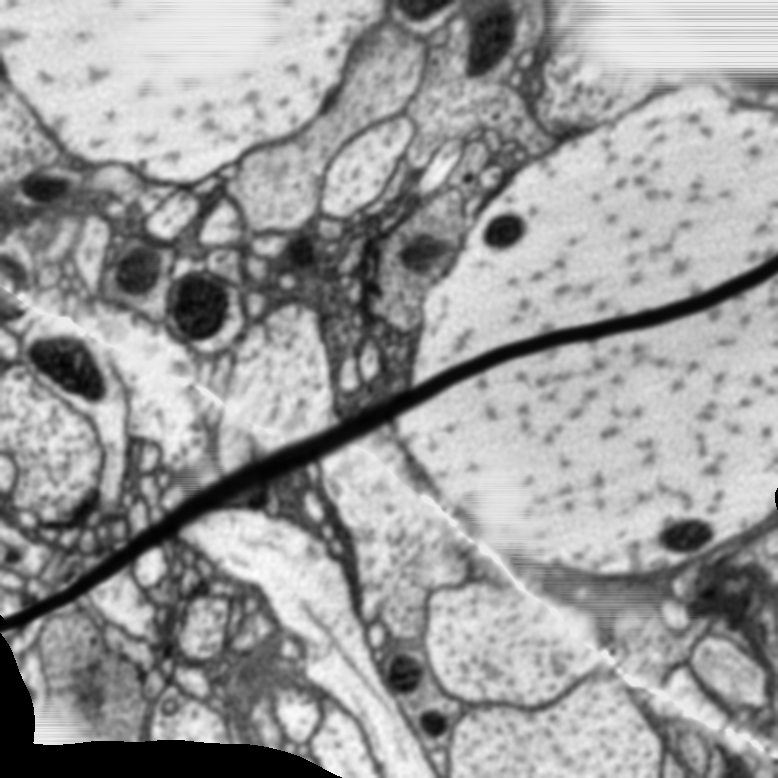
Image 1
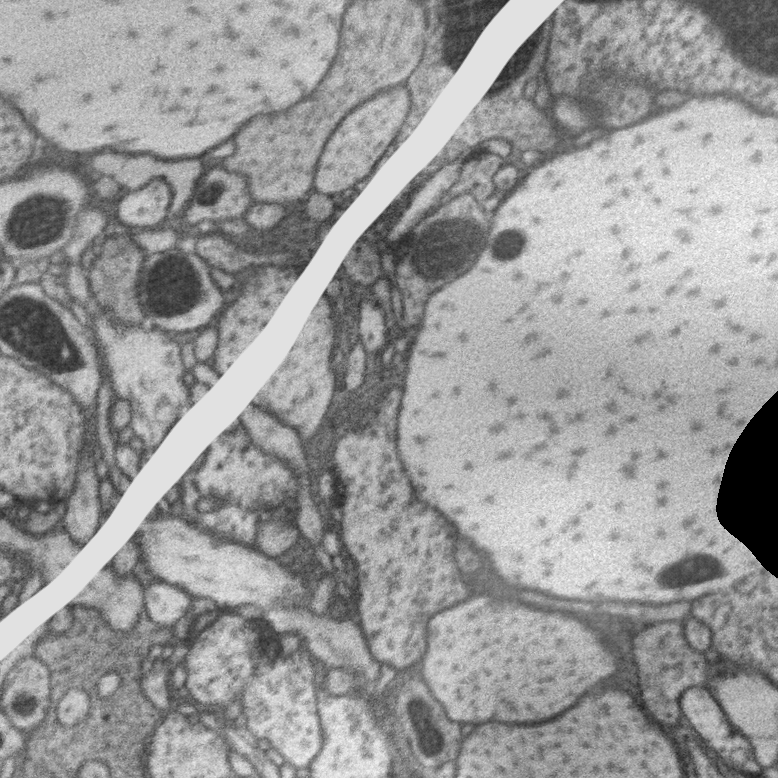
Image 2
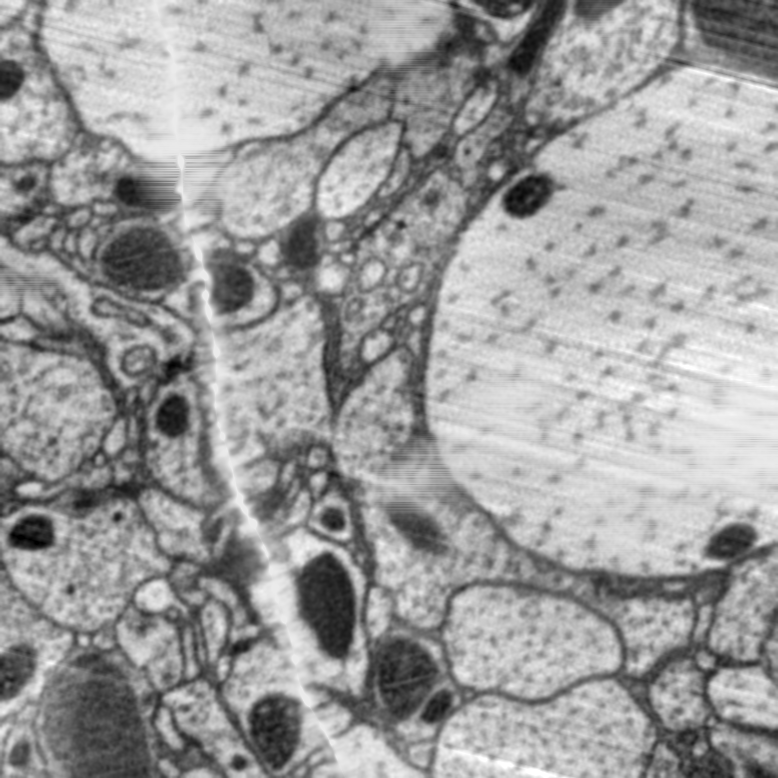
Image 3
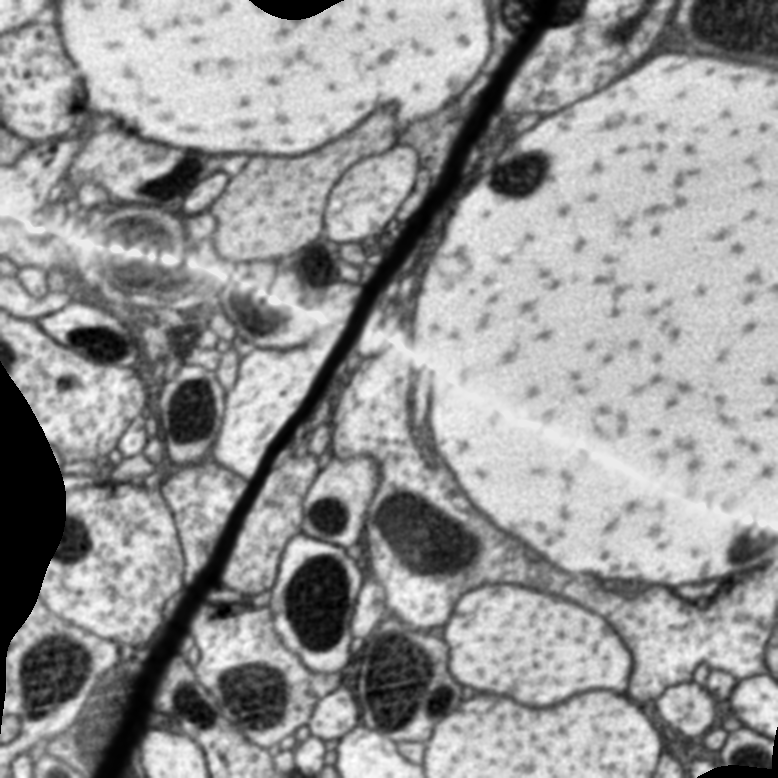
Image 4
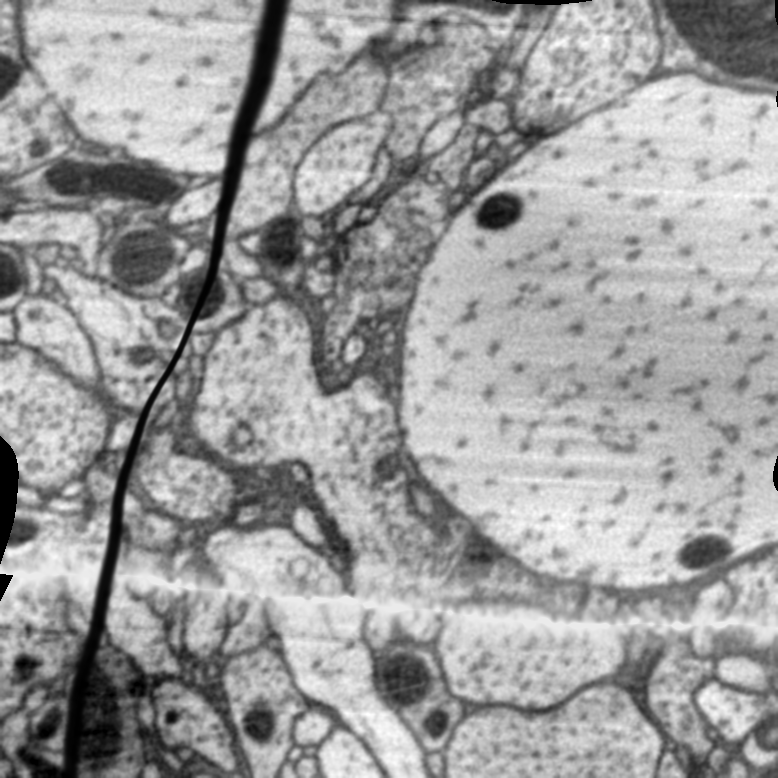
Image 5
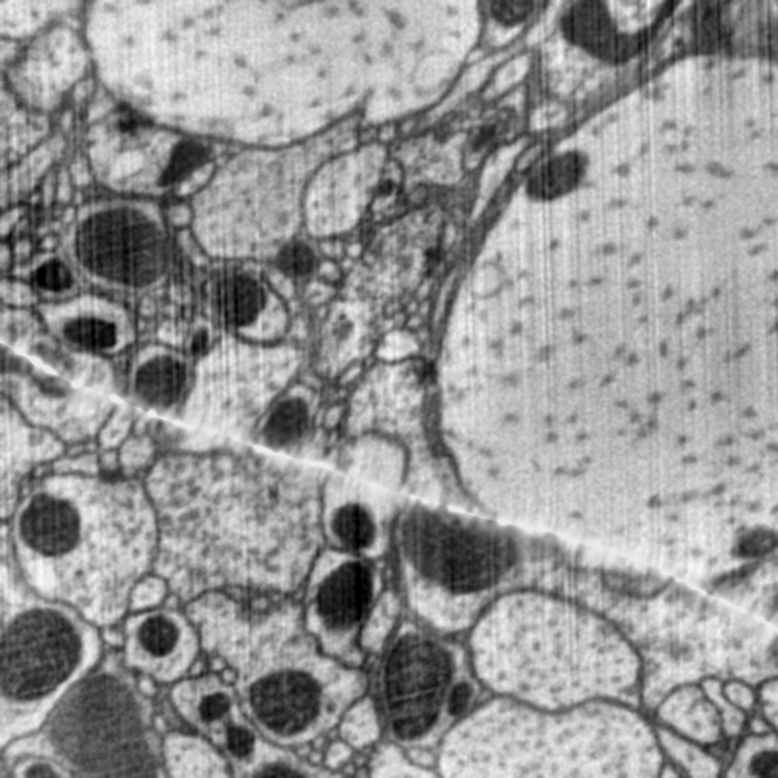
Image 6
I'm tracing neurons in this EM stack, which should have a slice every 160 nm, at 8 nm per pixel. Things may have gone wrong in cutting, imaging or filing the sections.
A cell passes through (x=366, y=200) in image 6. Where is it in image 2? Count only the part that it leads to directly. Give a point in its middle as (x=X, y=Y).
(x=367, y=134)

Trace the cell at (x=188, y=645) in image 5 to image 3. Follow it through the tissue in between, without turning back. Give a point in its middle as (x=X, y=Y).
(x=215, y=622)

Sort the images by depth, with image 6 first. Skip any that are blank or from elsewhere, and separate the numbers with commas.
6, 4, 3, 5, 1, 2

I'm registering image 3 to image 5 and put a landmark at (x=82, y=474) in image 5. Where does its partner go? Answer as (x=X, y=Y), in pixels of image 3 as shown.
(x=79, y=480)

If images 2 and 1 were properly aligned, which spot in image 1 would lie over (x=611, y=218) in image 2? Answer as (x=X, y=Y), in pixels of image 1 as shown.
(x=596, y=214)

